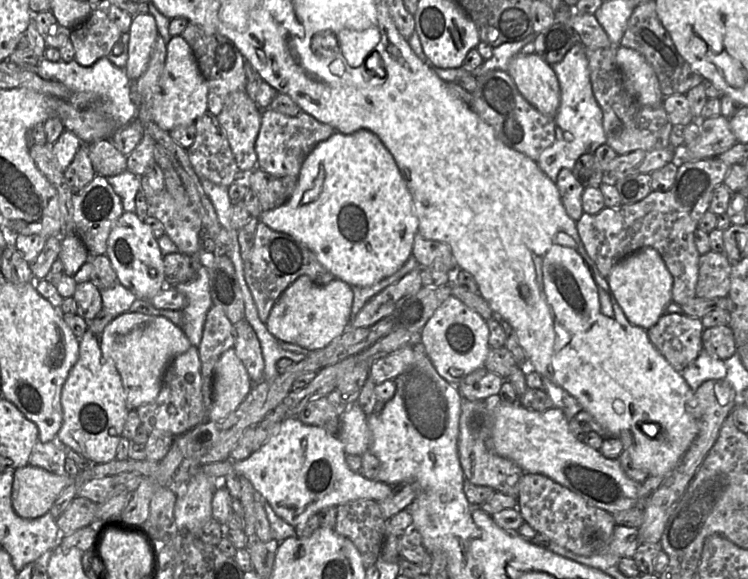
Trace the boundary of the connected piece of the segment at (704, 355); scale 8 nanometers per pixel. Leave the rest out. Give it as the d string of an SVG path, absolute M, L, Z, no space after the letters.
M703 349L696 360L681 374L694 391L707 380L726 379L727 368L723 360L711 356Z

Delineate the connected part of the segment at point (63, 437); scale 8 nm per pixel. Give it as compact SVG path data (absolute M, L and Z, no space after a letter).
M87 328L79 343L79 358L61 391L62 425L55 439L95 464L115 460L117 445L127 419L121 376L111 359L106 359L96 333Z

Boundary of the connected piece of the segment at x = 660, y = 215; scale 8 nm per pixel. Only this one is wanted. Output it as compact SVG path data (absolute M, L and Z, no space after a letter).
M717 156L683 162L668 190L652 191L633 204L605 207L595 215L584 213L576 221L577 231L600 274L607 278L620 260L642 248L652 247L660 253L673 277L673 305L682 306L695 298L701 255L694 242L694 232L709 209L714 189L723 183L730 167Z

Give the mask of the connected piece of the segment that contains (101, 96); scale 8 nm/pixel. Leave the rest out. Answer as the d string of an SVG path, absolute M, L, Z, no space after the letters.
M107 57L100 58L92 66L85 67L76 60L70 62L52 62L42 58L37 63L39 75L44 79L57 80L73 93L68 101L79 107L99 107L95 102L103 103L100 107L111 117L117 127L125 126L135 120L137 105L132 98L132 81L124 68L115 66Z

